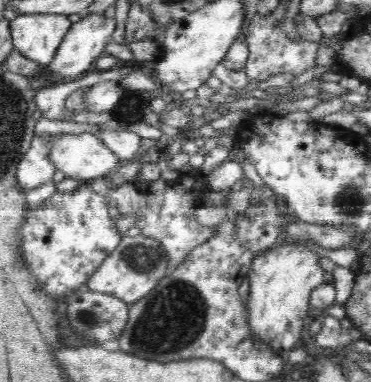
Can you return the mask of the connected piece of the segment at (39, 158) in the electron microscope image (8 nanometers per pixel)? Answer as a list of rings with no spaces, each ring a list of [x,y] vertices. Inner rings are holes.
[[[47,134],[35,135],[29,150],[23,155],[18,167],[19,184],[26,191],[39,188],[51,182],[55,174],[55,167],[47,161],[46,140]]]

